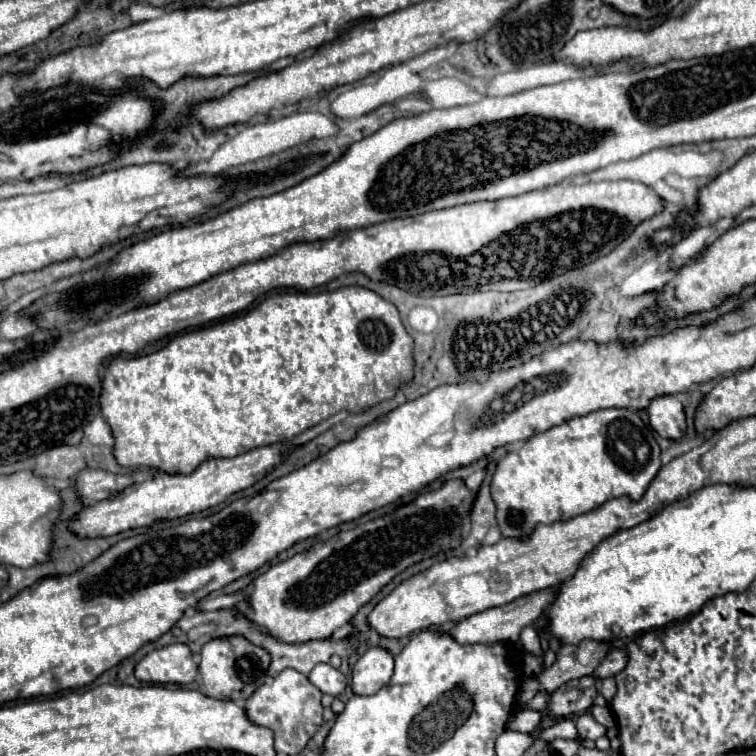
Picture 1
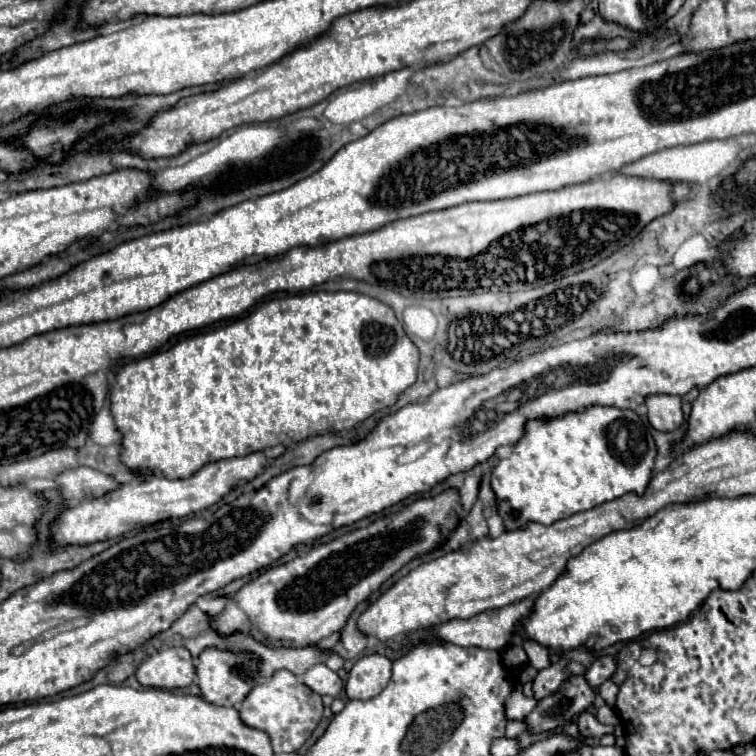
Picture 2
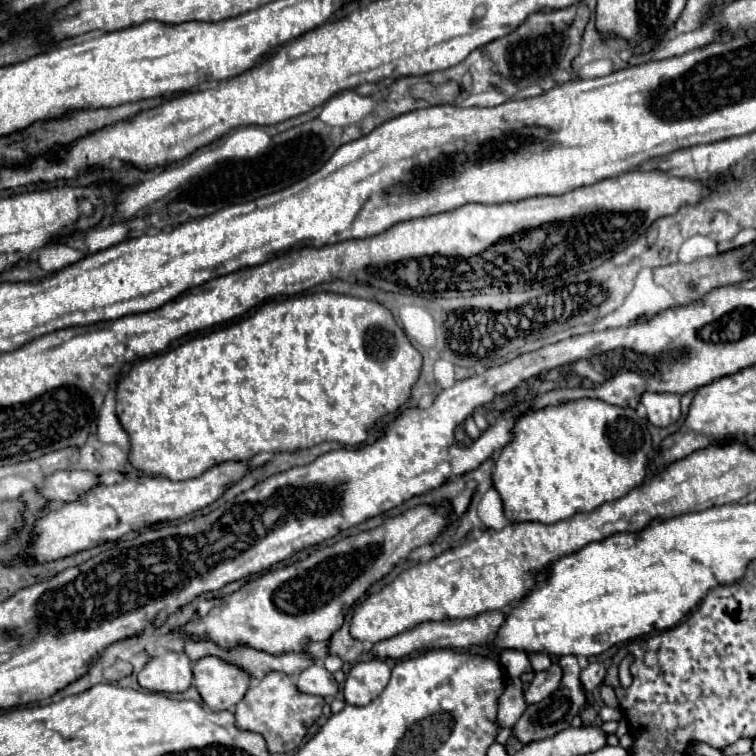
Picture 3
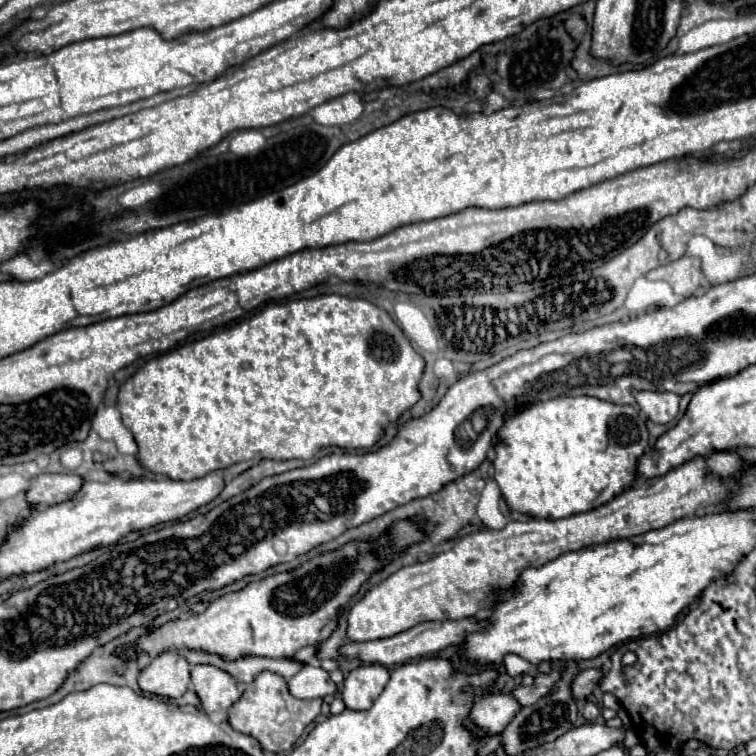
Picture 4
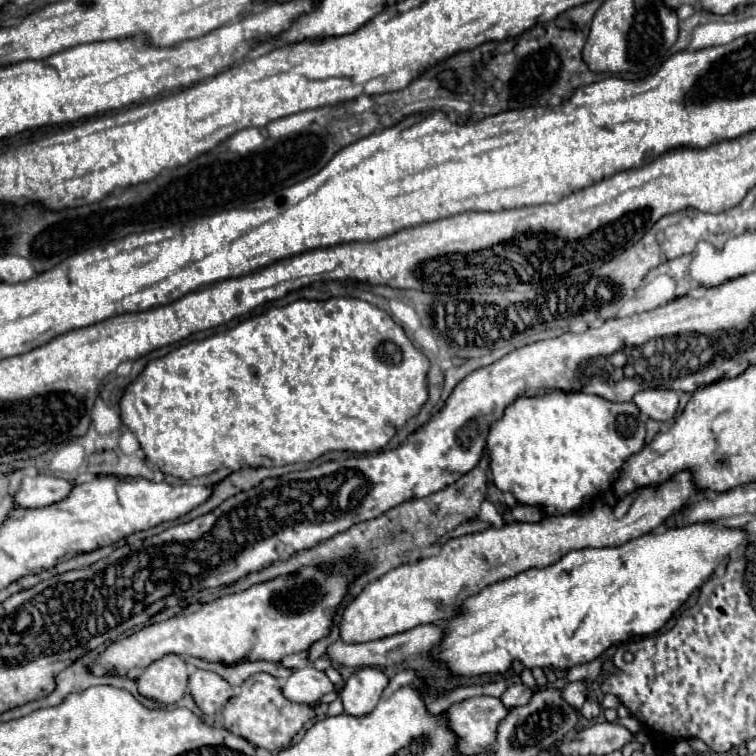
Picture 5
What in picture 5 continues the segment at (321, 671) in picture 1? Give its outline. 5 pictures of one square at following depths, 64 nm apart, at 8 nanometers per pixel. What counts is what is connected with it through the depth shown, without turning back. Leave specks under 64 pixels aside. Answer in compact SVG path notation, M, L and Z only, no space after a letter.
M314 666L296 670L284 684L284 696L292 702L318 702L328 692L334 692L334 684Z

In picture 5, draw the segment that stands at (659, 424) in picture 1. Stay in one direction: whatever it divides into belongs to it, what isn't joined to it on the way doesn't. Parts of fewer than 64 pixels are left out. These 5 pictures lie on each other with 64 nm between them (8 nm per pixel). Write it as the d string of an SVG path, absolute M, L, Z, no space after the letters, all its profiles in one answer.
M642 390L632 400L640 412L658 422L672 420L678 410L678 394L674 390Z

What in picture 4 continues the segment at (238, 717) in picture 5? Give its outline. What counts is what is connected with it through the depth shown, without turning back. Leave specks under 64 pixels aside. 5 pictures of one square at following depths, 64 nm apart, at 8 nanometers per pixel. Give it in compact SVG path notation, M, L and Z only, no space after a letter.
M262 672L256 676L256 680L244 688L242 698L230 708L228 722L234 730L242 734L254 736L266 752L286 754L294 748L298 738L302 736L304 728L314 722L314 718L320 714L322 698L318 700L298 700L290 696L290 690L286 688L286 680L280 674L274 672Z

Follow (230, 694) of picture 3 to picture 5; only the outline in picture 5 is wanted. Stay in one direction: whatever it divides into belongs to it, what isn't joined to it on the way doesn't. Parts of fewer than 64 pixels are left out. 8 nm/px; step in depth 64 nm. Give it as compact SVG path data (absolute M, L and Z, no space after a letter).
M196 670L188 682L190 694L206 716L214 716L234 696L234 688L226 678L210 670Z

